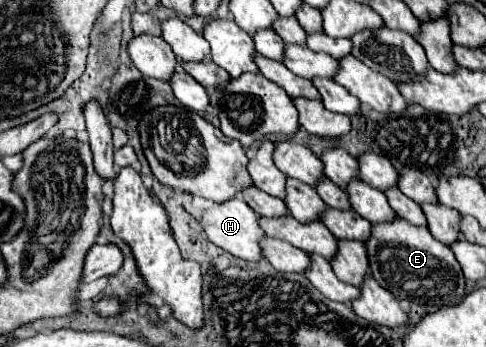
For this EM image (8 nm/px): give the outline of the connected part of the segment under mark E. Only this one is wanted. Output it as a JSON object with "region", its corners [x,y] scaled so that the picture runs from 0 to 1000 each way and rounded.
{"region":[[[825,625],[776,643],[763,654],[763,683],[751,695],[751,718],[759,735],[763,793],[780,821],[805,839],[833,890],[846,867],[883,890],[916,885],[949,867],[949,850],[957,850],[957,798],[932,741],[932,723],[891,689],[879,654],[846,648]]]}

